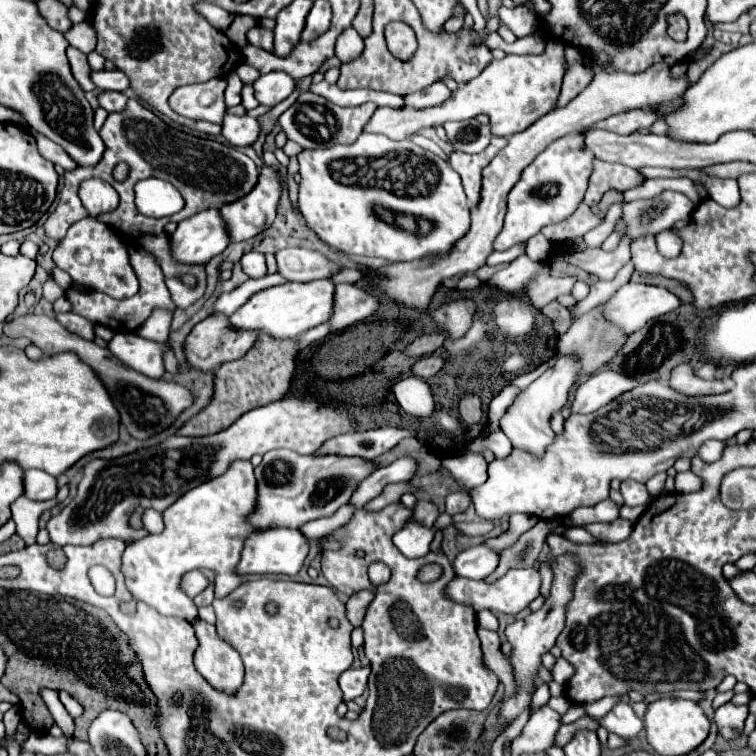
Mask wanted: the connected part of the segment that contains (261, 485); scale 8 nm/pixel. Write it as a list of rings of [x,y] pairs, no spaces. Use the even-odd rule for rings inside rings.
[[[272,450],[264,454],[260,466],[256,468],[258,506],[250,516],[250,522],[256,528],[300,528],[310,520],[332,516],[352,498],[356,486],[376,468],[378,466],[374,462],[362,460],[358,456],[302,456],[292,450]]]

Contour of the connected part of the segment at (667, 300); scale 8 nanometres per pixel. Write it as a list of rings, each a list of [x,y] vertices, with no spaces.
[[[628,282],[606,302],[604,316],[612,320],[612,324],[620,326],[626,334],[632,334],[648,320],[664,316],[678,306],[678,296],[674,296],[666,288]]]

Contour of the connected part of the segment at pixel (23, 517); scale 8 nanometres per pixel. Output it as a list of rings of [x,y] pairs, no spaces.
[[[20,496],[12,504],[12,520],[16,522],[16,534],[26,542],[34,544],[38,534],[38,516],[44,510],[52,510],[56,500],[50,502],[30,502],[26,496]]]

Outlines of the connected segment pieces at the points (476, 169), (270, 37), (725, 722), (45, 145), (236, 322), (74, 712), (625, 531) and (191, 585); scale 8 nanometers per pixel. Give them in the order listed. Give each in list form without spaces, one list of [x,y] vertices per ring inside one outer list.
[[[492,136],[490,146],[480,152],[480,154],[462,154],[462,152],[452,152],[450,156],[450,166],[460,174],[462,178],[462,186],[464,192],[468,196],[468,204],[476,206],[476,200],[480,198],[480,184],[482,184],[482,168],[488,166],[488,162],[492,160],[492,156],[496,156],[496,152],[500,152],[500,148],[504,148],[508,140],[506,138],[498,138]]]
[[[256,26],[248,32],[248,42],[262,48],[262,50],[270,50],[274,48],[274,32],[272,30],[266,30],[262,26]]]
[[[722,704],[720,708],[716,708],[716,716],[714,722],[718,726],[718,732],[726,738],[732,740],[734,736],[742,734],[742,726],[744,720],[748,716],[748,706],[738,706],[738,704]]]
[[[32,132],[32,134],[36,136],[38,150],[40,150],[40,154],[42,154],[46,160],[50,160],[50,162],[54,162],[54,164],[60,164],[64,170],[74,170],[74,168],[76,168],[76,162],[64,152],[62,146],[58,146],[56,142],[48,140],[46,136],[42,136],[42,134],[38,134],[38,132]]]
[[[312,280],[312,282],[284,282],[280,286],[266,288],[254,294],[238,312],[230,316],[230,324],[240,330],[268,332],[276,338],[296,338],[306,330],[328,322],[334,304],[334,282]]]
[[[60,692],[60,702],[64,704],[64,708],[68,710],[68,714],[70,714],[72,718],[78,718],[78,716],[82,714],[82,706],[80,706],[68,692]]]
[[[618,518],[614,522],[604,522],[604,524],[590,524],[586,526],[586,530],[594,536],[598,536],[600,540],[606,540],[606,542],[620,542],[620,540],[626,540],[632,532],[632,522],[630,520],[624,520],[624,518]]]
[[[192,570],[192,572],[186,572],[182,576],[182,584],[180,586],[190,598],[194,598],[196,594],[200,594],[208,586],[208,580],[204,578],[204,574],[200,570]]]

